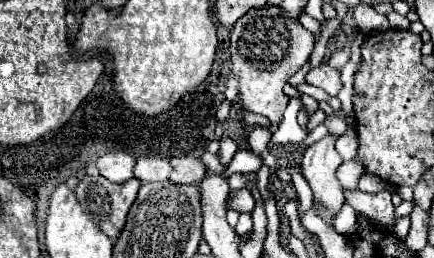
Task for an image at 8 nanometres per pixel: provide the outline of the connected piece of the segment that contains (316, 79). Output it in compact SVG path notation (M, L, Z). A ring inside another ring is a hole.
M322 63L318 67L314 67L308 75L306 75L306 83L324 89L328 95L338 95L338 91L342 89L342 81L340 81L340 71L330 67L328 63Z

